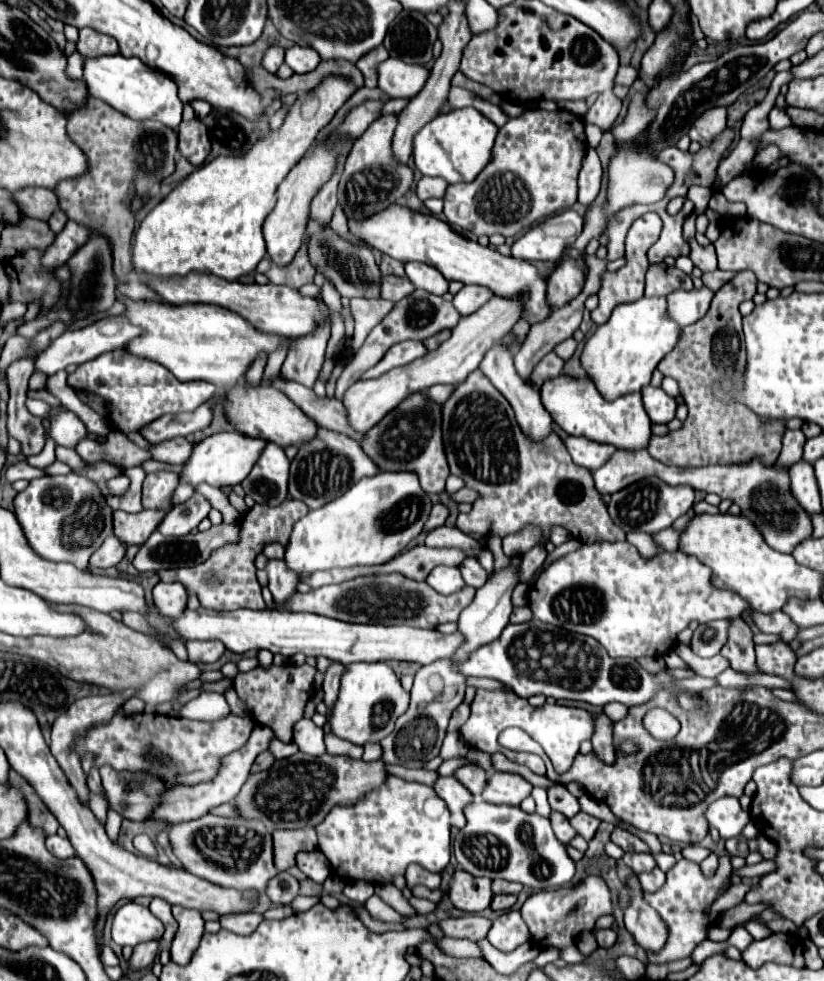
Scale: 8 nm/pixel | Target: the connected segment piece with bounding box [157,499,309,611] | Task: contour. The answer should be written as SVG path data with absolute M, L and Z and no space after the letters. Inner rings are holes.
M287 499L277 507L255 505L247 511L245 517L239 519L239 543L227 543L227 547L219 547L219 551L211 551L209 559L187 569L165 569L157 571L161 581L179 581L185 585L189 593L195 593L199 603L211 611L235 611L235 609L265 609L261 597L261 585L257 581L255 557L263 553L263 547L269 543L287 545L291 535L291 527L303 515L307 515L309 507L303 501Z

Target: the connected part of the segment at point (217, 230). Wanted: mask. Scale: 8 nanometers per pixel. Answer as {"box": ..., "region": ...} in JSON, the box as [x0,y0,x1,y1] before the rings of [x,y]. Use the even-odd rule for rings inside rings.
{"box":[133,75,355,281],"region":[[[327,75],[319,87],[299,95],[293,105],[289,105],[283,125],[277,131],[263,135],[247,155],[241,157],[217,157],[199,171],[191,173],[181,185],[177,185],[149,215],[141,221],[133,239],[133,263],[137,271],[149,275],[187,275],[189,271],[213,273],[221,279],[235,281],[243,275],[255,271],[257,263],[265,257],[267,247],[263,239],[263,221],[275,205],[275,191],[291,167],[303,157],[303,153],[313,145],[319,131],[331,123],[335,113],[345,105],[345,101],[355,93],[355,83],[351,85],[347,77]]]}

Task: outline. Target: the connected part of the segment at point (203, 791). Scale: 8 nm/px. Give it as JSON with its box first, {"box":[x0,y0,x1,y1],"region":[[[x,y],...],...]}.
{"box":[151,725,273,823],"region":[[[255,725],[249,741],[239,751],[233,751],[231,755],[223,757],[223,763],[219,767],[219,775],[211,783],[199,783],[199,787],[175,787],[175,789],[167,791],[163,795],[163,803],[153,811],[151,819],[163,819],[163,821],[169,821],[169,823],[181,823],[181,821],[199,819],[199,817],[203,817],[205,813],[209,813],[217,805],[231,803],[235,799],[235,795],[241,791],[243,783],[247,781],[247,775],[249,775],[249,769],[251,769],[255,757],[261,751],[267,749],[271,739],[273,739],[273,731],[269,727]]]}

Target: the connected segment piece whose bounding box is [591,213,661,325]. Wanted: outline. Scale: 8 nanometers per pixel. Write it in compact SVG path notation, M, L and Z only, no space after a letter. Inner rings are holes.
M645 213L643 217L639 217L629 233L627 233L627 251L625 251L625 265L613 273L605 271L601 275L601 289L599 289L599 307L595 311L591 311L591 319L595 325L603 325L607 323L613 307L621 305L621 303L631 303L635 299L641 299L643 297L643 291L645 291L645 273L647 273L647 267L649 267L649 261L647 261L647 249L659 239L659 233L661 233L661 219L657 213Z

